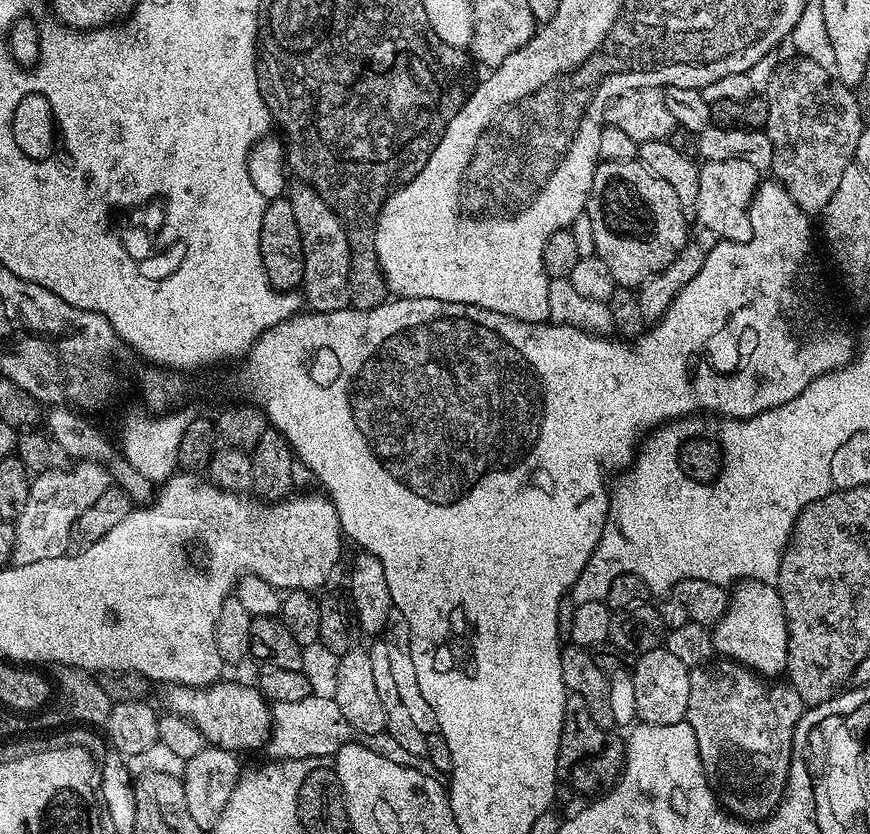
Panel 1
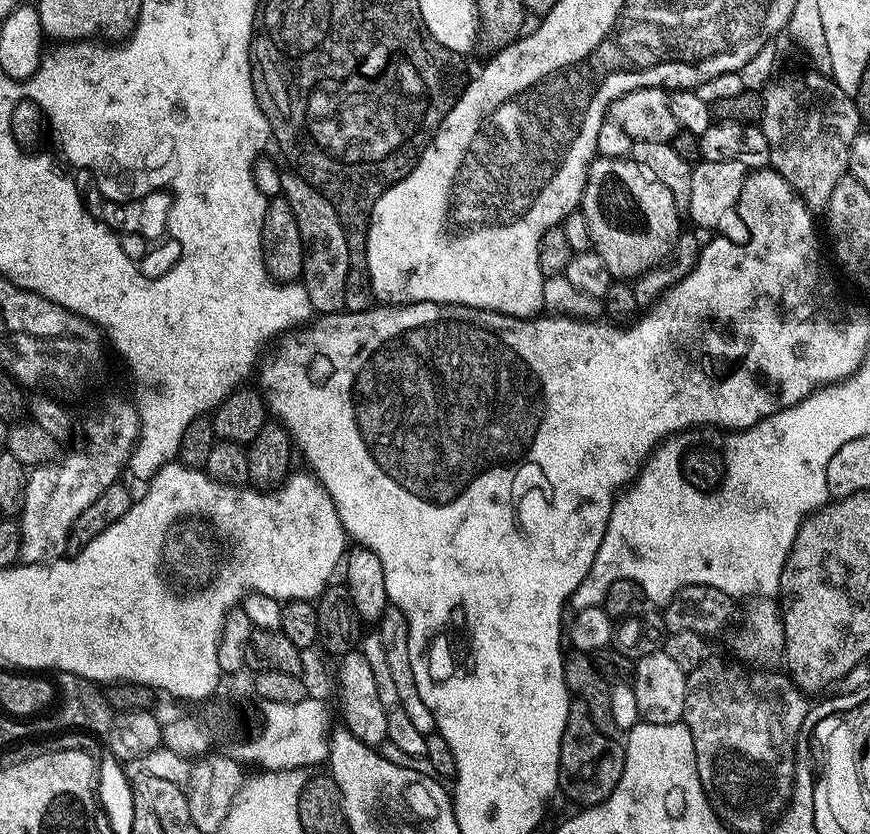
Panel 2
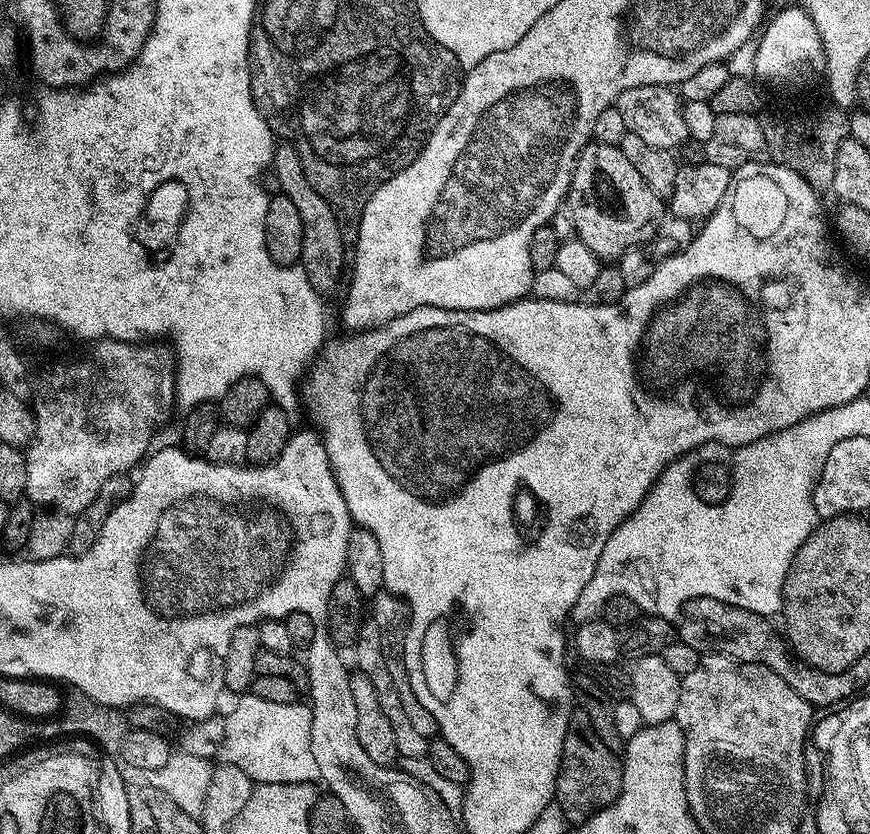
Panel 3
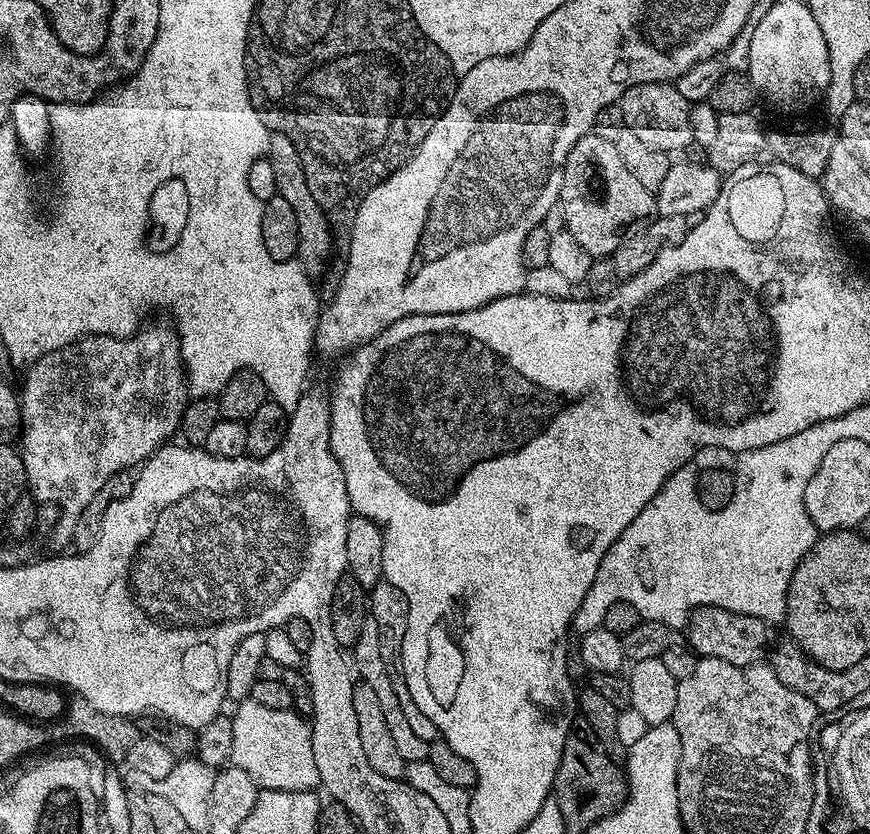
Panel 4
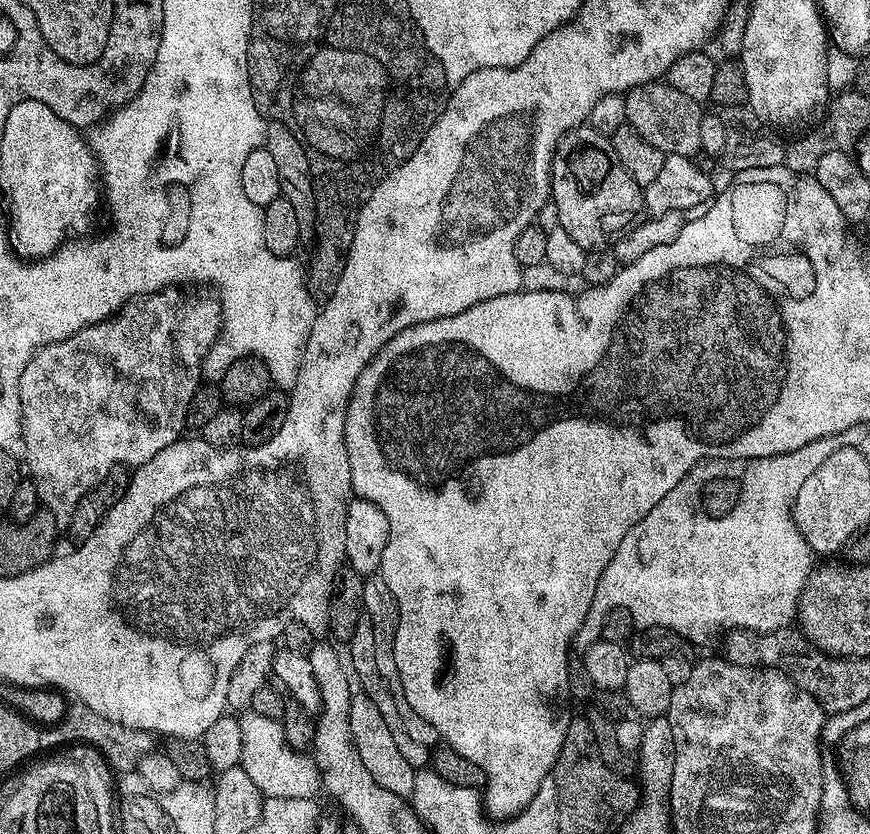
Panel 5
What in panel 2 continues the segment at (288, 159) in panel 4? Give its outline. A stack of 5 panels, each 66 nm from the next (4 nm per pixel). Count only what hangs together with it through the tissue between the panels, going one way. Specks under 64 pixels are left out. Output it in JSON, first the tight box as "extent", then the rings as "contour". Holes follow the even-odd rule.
{"extent":[280,170,352,314],"contour":[[[295,170],[281,171],[280,195],[286,198],[286,202],[290,202],[290,210],[294,210],[294,219],[298,222],[298,234],[302,234],[302,246],[304,247],[302,283],[306,294],[310,298],[310,306],[313,313],[331,314],[333,312],[345,311],[347,286],[350,281],[350,273],[352,272],[352,255],[347,246],[344,227],[334,210],[334,206],[330,206],[330,202],[326,197],[318,190],[314,190],[314,186],[310,186],[310,182],[306,182],[306,178],[299,176]]]}

